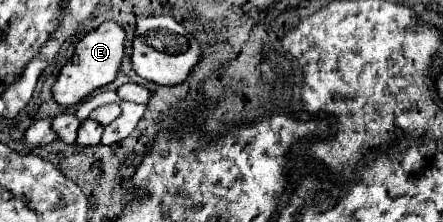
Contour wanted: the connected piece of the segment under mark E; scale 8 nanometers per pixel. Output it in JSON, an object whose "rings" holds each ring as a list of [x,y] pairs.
{"rings":[[[104,21],[98,29],[90,31],[74,49],[74,55],[72,55],[72,61],[68,61],[54,87],[52,87],[52,95],[54,95],[54,101],[62,107],[70,107],[70,105],[76,105],[80,103],[86,95],[90,95],[94,89],[114,81],[118,69],[120,69],[120,63],[122,63],[122,57],[124,57],[124,29],[114,23],[114,21]]]}

